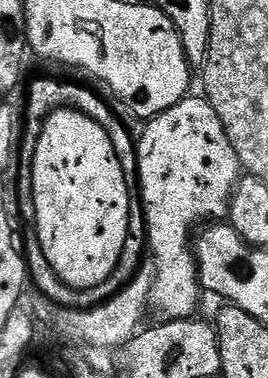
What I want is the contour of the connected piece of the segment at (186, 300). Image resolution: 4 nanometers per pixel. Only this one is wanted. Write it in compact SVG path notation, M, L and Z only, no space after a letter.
M188 97L181 100L177 105L173 105L173 109L165 109L165 113L156 115L146 120L145 127L147 132L137 139L137 150L139 152L139 173L137 176L137 186L141 189L143 194L143 208L145 209L145 217L147 218L147 246L150 254L155 254L153 257L153 264L155 266L155 280L152 283L152 292L149 293L147 306L150 314L156 315L156 320L166 321L169 319L189 319L196 314L195 311L199 307L199 295L201 296L201 284L199 281L199 265L195 262L193 254L193 230L191 226L194 223L198 225L206 224L208 221L223 221L227 219L227 209L231 202L231 195L235 192L235 184L241 178L241 168L239 165L239 158L233 149L233 145L229 141L229 137L225 133L225 125L221 125L221 117L217 117L217 113L213 109L213 105L208 103L206 98Z

